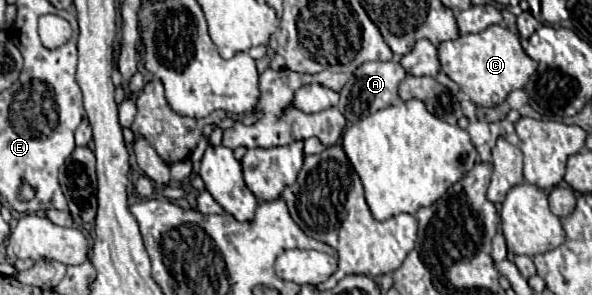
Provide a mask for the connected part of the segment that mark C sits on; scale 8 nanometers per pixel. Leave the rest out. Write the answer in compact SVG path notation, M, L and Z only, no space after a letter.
M490 25L482 33L460 35L454 41L438 45L438 59L442 71L480 107L502 105L512 89L522 89L530 75L536 71L536 63L524 53L518 35L504 25Z

